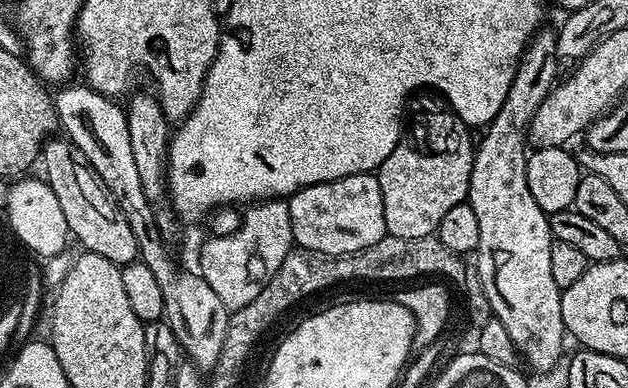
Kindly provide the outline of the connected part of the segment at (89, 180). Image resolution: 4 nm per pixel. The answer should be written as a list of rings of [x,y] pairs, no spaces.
[[[50,138],[45,141],[39,157],[45,163],[43,179],[55,190],[57,210],[60,219],[73,231],[73,236],[86,252],[100,254],[107,262],[115,262],[119,266],[132,264],[139,253],[135,234],[131,234],[131,226],[127,226],[127,218],[119,210],[112,196],[105,191],[103,182],[95,174],[95,170],[87,162],[87,158],[67,138]]]

